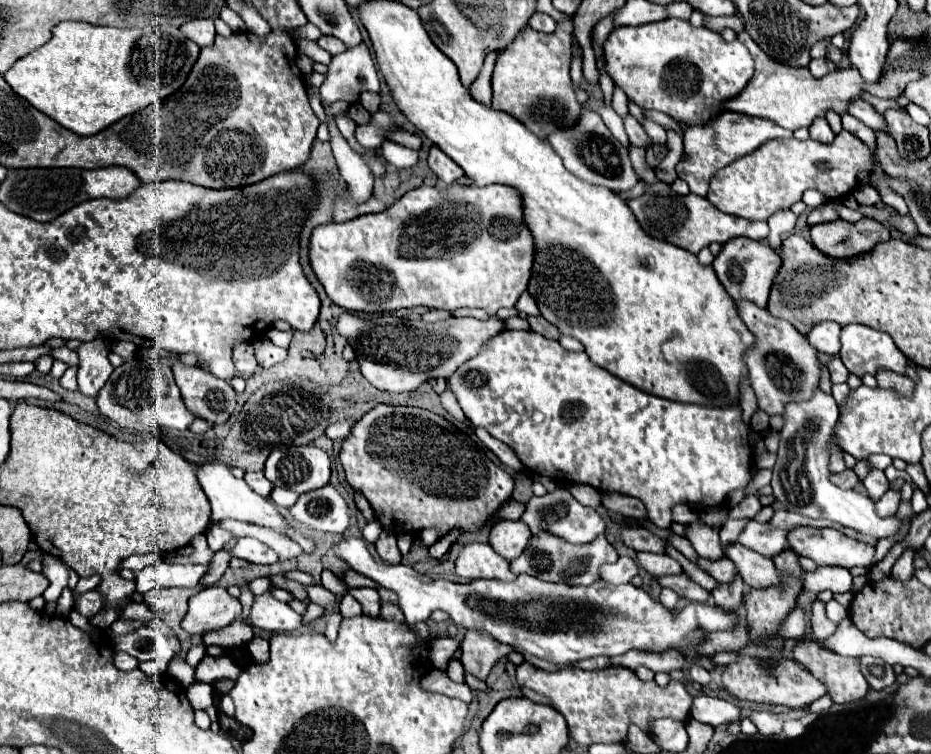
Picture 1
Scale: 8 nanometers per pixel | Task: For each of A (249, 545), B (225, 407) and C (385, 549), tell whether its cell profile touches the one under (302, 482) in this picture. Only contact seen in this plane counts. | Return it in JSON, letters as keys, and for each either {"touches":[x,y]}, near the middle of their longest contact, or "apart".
{"A":"apart","B":"apart","C":"apart"}

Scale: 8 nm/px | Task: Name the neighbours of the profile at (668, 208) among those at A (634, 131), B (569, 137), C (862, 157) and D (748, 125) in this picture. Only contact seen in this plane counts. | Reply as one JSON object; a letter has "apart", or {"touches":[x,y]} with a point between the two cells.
{"A":{"touches":[637,145]},"B":{"touches":[632,164]},"C":{"touches":[733,214]},"D":{"touches":[698,195]}}

